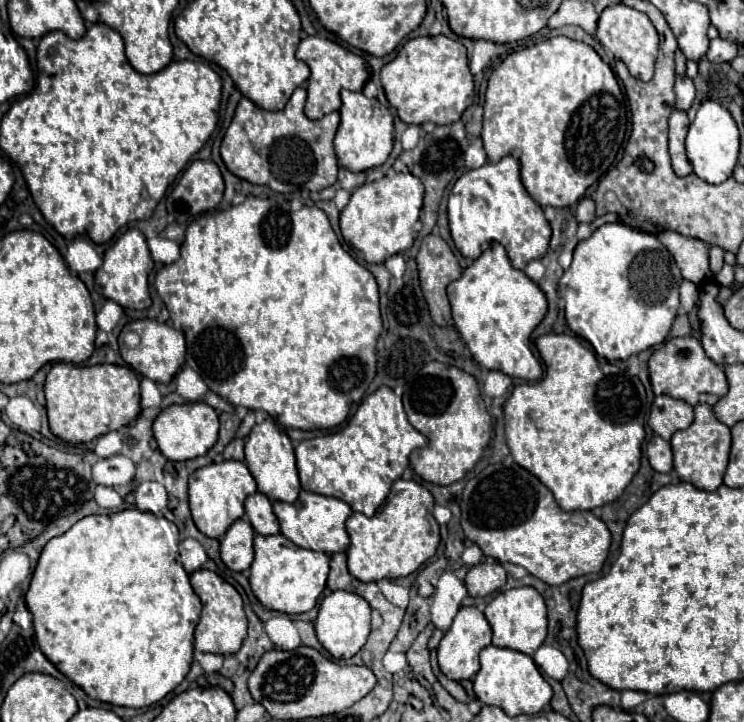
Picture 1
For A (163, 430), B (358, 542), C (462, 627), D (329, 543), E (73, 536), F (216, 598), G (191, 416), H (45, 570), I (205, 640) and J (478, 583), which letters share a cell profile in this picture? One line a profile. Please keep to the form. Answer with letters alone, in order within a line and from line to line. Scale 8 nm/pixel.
A G
B
C
D
E H
F I
J

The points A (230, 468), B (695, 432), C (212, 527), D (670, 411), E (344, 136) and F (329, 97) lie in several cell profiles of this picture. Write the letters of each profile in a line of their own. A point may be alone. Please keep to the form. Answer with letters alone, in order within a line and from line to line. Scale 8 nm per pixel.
A C
B
D
E
F

